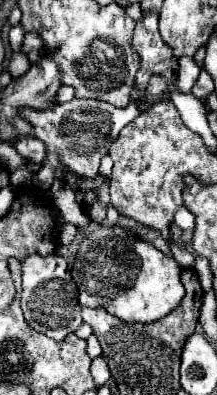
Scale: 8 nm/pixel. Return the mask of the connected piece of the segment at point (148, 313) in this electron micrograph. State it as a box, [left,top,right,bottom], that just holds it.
[70,221,184,323]

